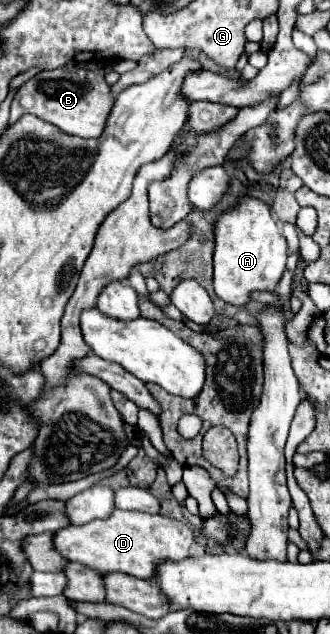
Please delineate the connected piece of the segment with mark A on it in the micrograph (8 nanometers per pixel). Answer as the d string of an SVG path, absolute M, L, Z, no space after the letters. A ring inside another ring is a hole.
M242 196L238 206L224 212L216 222L214 250L214 292L226 304L244 306L250 292L272 292L286 270L288 246L270 214L270 208L250 196Z

